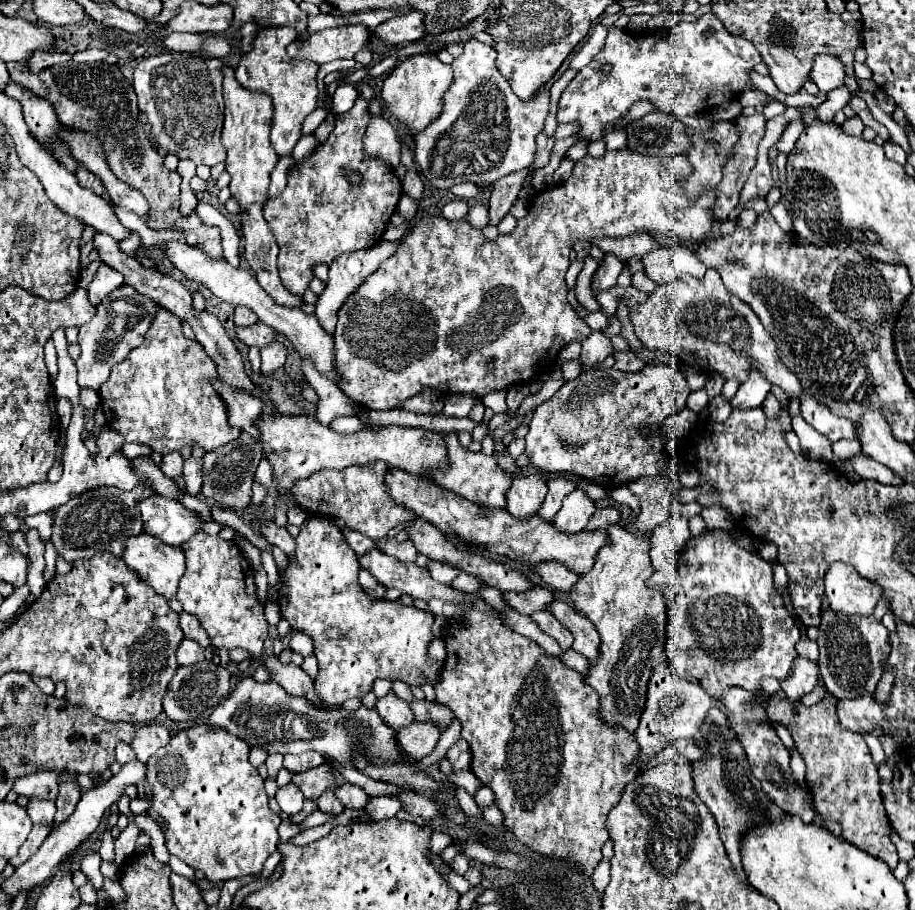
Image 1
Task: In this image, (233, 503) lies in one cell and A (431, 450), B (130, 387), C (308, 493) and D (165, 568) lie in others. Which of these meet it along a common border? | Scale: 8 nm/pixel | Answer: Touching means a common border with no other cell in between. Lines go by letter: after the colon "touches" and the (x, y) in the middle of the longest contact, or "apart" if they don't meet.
A: touches (262, 447)
B: touches (225, 443)
C: apart
D: apart

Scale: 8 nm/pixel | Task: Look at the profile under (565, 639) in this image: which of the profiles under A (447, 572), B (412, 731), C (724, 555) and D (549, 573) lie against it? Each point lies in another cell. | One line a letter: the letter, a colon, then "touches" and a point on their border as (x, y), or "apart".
A: apart
B: apart
C: apart
D: apart

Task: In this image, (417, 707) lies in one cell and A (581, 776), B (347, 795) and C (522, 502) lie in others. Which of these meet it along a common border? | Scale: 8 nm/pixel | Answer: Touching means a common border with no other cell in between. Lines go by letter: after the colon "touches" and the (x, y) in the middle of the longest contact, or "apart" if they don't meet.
A: touches (447, 708)
B: apart
C: apart

